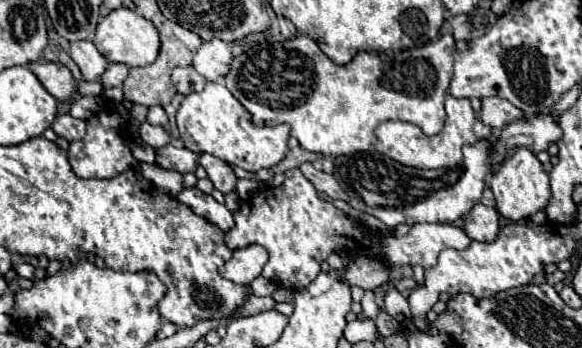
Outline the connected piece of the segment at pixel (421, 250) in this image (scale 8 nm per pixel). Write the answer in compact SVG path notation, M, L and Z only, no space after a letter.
M300 170L284 172L284 182L278 188L266 188L250 200L242 202L238 212L234 214L234 220L234 228L224 234L230 250L246 248L250 244L264 246L270 258L264 264L262 276L290 290L306 288L320 274L320 264L326 262L326 258L338 250L348 248L362 256L382 260L388 268L390 278L384 284L388 288L384 294L384 302L388 314L398 322L410 318L408 300L394 288L394 284L402 280L402 266L418 264L422 268L432 268L442 250L464 250L472 242L468 234L454 224L414 224L406 236L398 238L394 234L388 234L380 238L380 234L372 232L360 218L336 208L328 200L322 200L314 186L310 186L310 182L302 178Z

